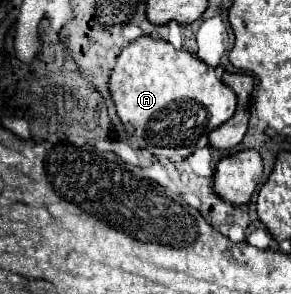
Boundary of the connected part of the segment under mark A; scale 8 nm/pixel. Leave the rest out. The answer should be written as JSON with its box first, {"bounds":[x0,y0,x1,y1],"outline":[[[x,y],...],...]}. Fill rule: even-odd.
{"bounds":[109,35,237,157],"outline":[[[147,35],[119,53],[109,91],[127,133],[155,157],[189,157],[195,149],[209,145],[209,133],[231,119],[237,109],[233,89],[217,77],[213,67],[185,49],[173,49],[171,43]]]}

